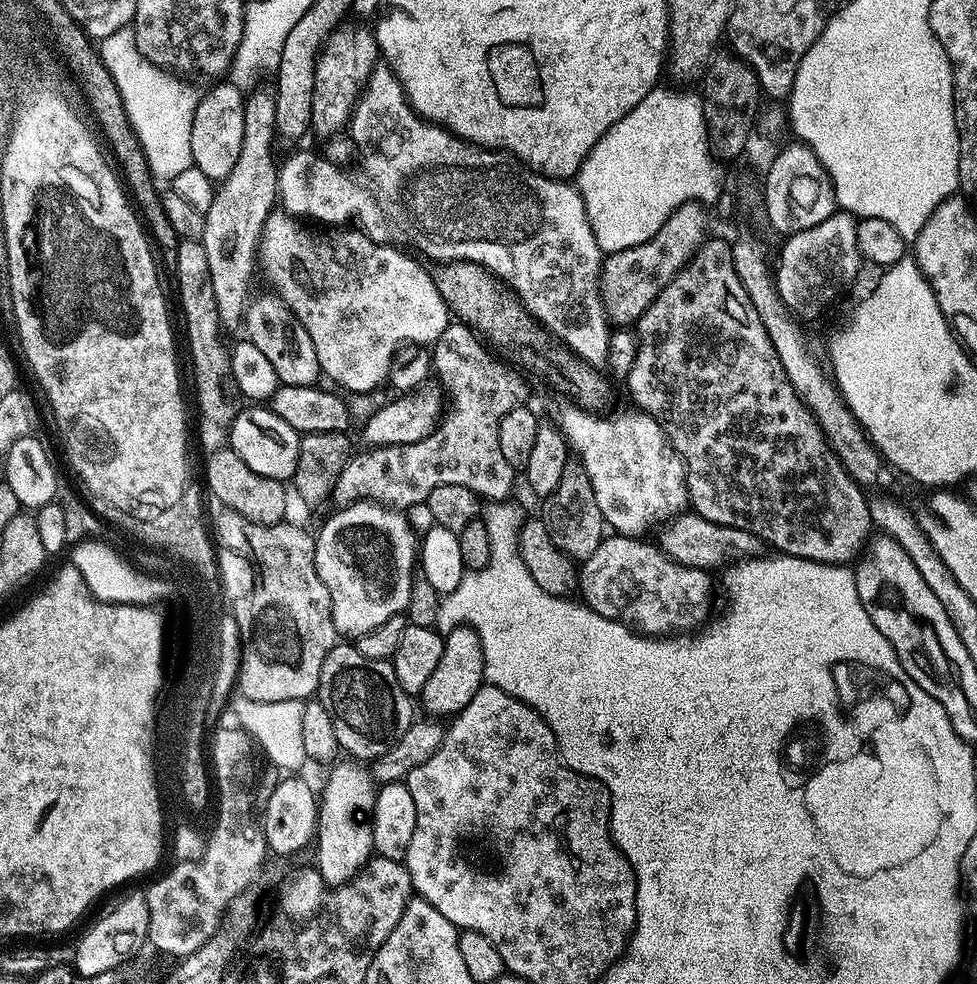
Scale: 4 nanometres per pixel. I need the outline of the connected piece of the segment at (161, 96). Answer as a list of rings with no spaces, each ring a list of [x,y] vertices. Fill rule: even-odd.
[[[131,27],[120,28],[109,37],[101,39],[98,44],[100,57],[104,60],[106,70],[114,78],[118,90],[122,94],[122,102],[126,106],[126,114],[142,142],[142,150],[148,159],[153,177],[160,182],[170,182],[182,170],[193,167],[192,150],[190,148],[192,123],[198,92],[195,92],[184,80],[179,80],[175,71],[162,68],[152,63],[136,46],[136,33]]]

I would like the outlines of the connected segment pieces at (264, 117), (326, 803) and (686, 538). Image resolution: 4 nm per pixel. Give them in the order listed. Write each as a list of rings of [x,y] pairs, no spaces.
[[[269,91],[249,95],[244,102],[242,154],[234,162],[234,170],[219,181],[214,202],[204,214],[202,243],[210,265],[210,278],[218,302],[220,320],[225,329],[240,328],[246,305],[248,286],[258,266],[260,235],[266,218],[278,204],[278,164],[272,161],[272,139],[277,139],[276,98]]]
[[[356,762],[348,763],[352,764],[337,763],[331,769],[333,772],[324,784],[324,792],[322,788],[318,796],[318,829],[314,840],[315,867],[320,877],[330,886],[345,885],[355,879],[374,855],[372,811],[378,788],[367,767]]]
[[[688,510],[669,521],[659,529],[658,546],[664,553],[681,564],[691,568],[701,568],[703,572],[711,573],[712,568],[727,569],[736,566],[749,558],[756,558],[765,551],[766,545],[754,534],[746,530],[738,530],[734,526],[722,526],[710,522],[706,518],[697,516],[695,512]]]

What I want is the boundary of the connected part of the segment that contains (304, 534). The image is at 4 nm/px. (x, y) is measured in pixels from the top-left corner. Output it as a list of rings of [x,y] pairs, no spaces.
[[[281,522],[279,524],[252,524],[241,523],[239,535],[251,542],[256,548],[256,556],[260,556],[260,564],[268,568],[264,572],[264,592],[268,592],[268,600],[276,600],[280,608],[284,608],[284,616],[288,620],[296,620],[296,636],[300,640],[248,640],[248,652],[240,652],[240,671],[238,679],[238,692],[254,702],[270,703],[284,702],[288,699],[307,701],[317,695],[322,674],[322,662],[326,662],[326,654],[338,643],[338,633],[332,617],[332,603],[330,590],[318,578],[316,569],[316,541],[313,533],[299,528],[296,524]]]

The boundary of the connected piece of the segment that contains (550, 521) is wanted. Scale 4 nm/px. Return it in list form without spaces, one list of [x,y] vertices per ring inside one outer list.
[[[569,458],[562,471],[558,486],[543,501],[542,519],[550,538],[554,538],[554,546],[565,552],[577,562],[583,562],[598,550],[604,541],[606,525],[602,518],[602,510],[598,510],[598,501],[594,499],[594,486],[590,486],[590,474],[586,474],[583,463],[579,459]]]

